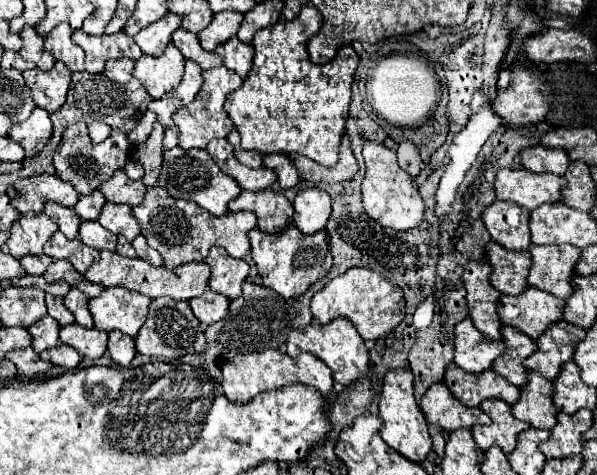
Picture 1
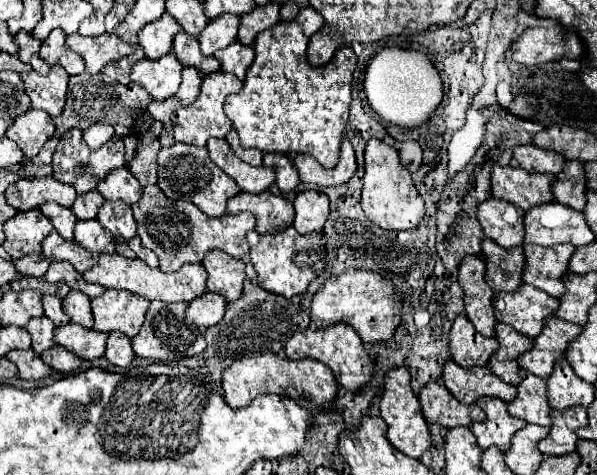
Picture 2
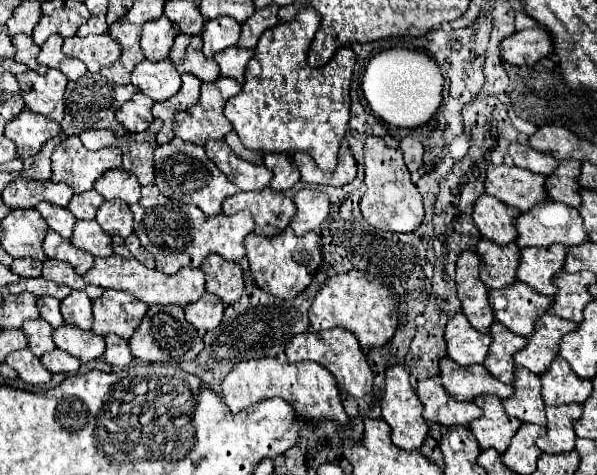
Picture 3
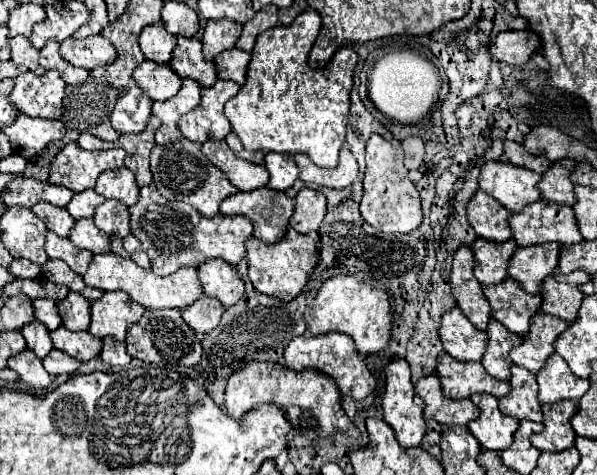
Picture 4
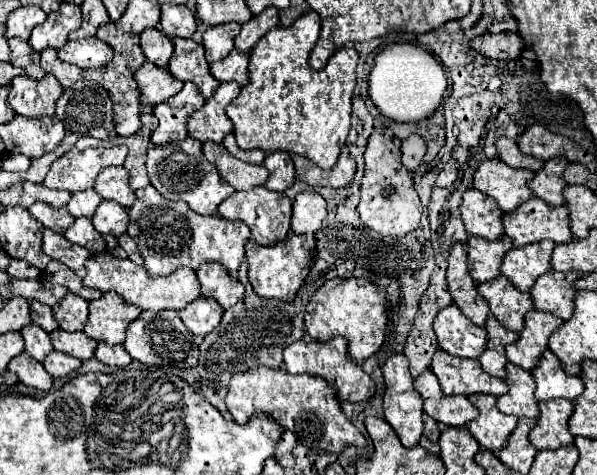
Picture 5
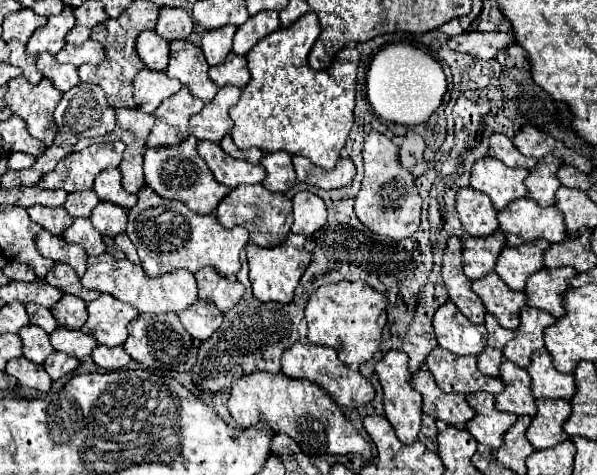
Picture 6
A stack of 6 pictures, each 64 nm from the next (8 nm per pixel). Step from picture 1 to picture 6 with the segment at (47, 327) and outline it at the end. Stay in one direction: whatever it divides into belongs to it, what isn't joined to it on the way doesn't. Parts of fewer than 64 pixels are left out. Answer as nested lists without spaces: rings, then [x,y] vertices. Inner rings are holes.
[[[24,326],[18,334],[24,340],[24,356],[28,360],[42,364],[54,352],[48,334],[40,326]]]

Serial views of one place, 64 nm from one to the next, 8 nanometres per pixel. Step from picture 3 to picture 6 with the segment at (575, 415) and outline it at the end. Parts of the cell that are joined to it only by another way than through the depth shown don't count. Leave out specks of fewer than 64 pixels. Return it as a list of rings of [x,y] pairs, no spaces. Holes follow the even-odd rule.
[[[536,400],[538,414],[526,432],[526,438],[536,450],[552,448],[568,438],[564,432],[564,422],[570,416],[568,400]]]

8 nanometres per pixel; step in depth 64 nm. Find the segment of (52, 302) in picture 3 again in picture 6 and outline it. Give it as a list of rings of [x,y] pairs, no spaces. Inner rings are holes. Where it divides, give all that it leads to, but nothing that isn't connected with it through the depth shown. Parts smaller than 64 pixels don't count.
[[[28,304],[28,306],[26,306],[26,310],[28,310],[28,316],[30,316],[30,324],[40,326],[40,328],[42,328],[42,330],[46,330],[48,334],[56,330],[56,326],[58,326],[58,324],[56,324],[56,320],[54,320],[54,316],[50,314],[50,310],[48,310],[48,308],[38,306],[38,304]]]

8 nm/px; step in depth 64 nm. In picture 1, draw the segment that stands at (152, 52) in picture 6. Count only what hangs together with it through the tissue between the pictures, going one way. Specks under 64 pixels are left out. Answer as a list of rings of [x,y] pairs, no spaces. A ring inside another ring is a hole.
[[[166,12],[158,22],[142,28],[134,36],[134,40],[144,54],[160,56],[166,50],[166,46],[170,44],[170,38],[178,28],[180,28],[180,18],[172,12]]]

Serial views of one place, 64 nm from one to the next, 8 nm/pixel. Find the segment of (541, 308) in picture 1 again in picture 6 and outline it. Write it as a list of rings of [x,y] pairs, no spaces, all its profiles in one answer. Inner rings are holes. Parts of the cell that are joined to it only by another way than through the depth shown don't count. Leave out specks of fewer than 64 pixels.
[[[490,272],[488,276],[472,282],[472,290],[482,298],[486,310],[496,316],[500,326],[516,330],[520,324],[520,310],[526,306],[526,294],[510,290],[506,282]]]

